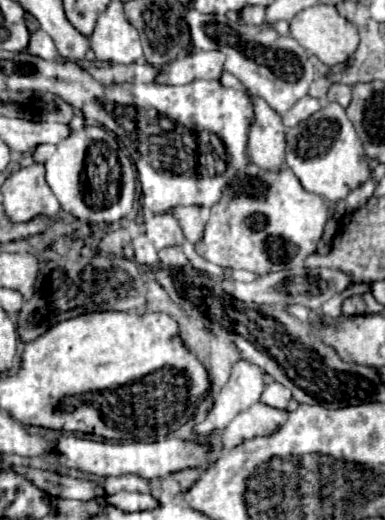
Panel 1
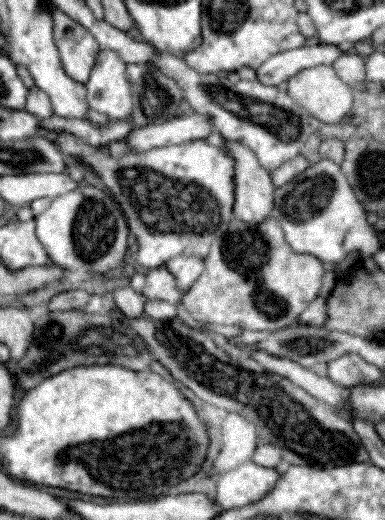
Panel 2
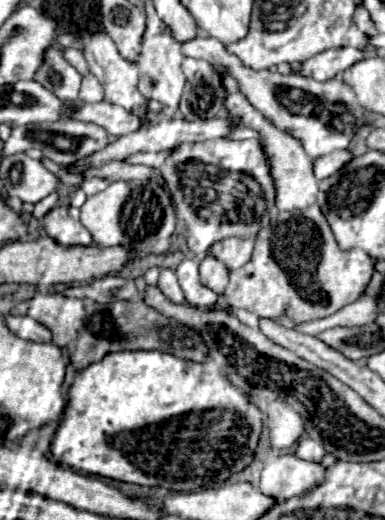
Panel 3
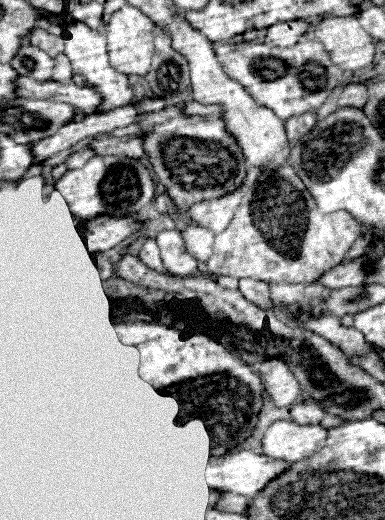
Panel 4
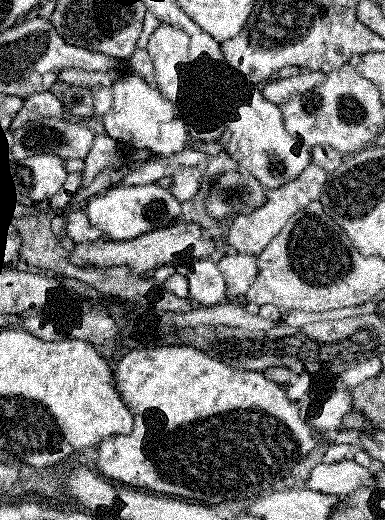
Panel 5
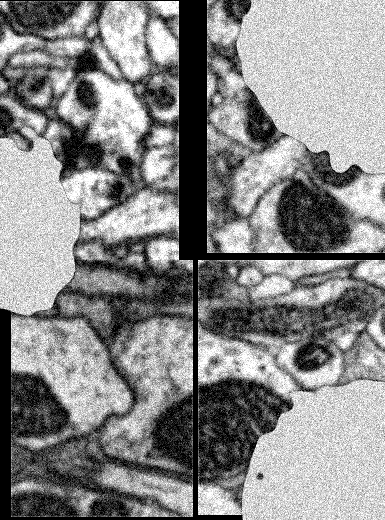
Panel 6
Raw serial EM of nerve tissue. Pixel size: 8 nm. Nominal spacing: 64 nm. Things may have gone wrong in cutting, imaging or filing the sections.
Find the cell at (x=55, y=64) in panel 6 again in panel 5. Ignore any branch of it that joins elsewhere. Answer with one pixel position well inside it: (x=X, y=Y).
(x=73, y=77)

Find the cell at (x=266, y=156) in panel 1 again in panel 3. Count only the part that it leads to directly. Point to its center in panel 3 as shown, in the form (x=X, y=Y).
(x=296, y=187)

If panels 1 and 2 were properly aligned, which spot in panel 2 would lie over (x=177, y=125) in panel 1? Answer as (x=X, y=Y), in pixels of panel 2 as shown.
(x=171, y=182)

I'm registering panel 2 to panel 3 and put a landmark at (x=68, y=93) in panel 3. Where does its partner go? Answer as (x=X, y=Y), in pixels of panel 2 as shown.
(x=16, y=108)

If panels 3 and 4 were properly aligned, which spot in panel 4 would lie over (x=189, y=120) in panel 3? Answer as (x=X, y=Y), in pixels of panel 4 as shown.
(x=161, y=92)

